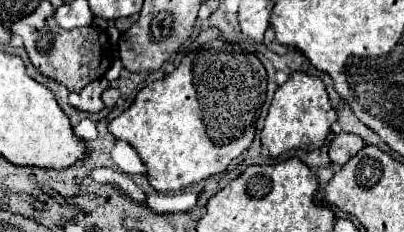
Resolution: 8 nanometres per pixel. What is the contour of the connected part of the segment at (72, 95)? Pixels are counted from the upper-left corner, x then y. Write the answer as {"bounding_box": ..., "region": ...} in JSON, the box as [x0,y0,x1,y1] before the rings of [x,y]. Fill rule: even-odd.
{"bounding_box":[67,80,109,112],"region":[[[95,80],[91,84],[87,84],[81,92],[69,92],[67,102],[77,108],[77,110],[85,110],[85,112],[99,112],[103,110],[103,102],[101,102],[101,92],[109,86],[107,80]]]}

